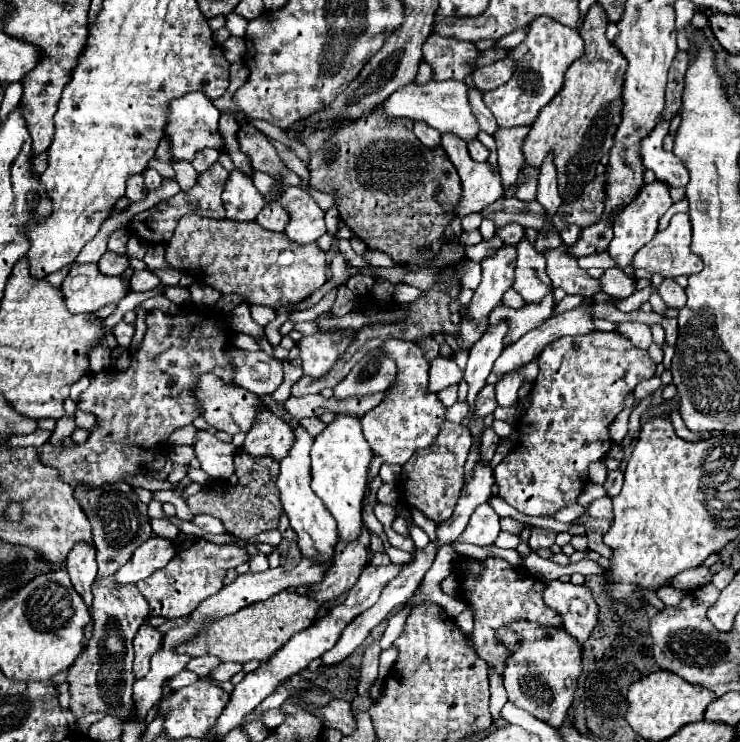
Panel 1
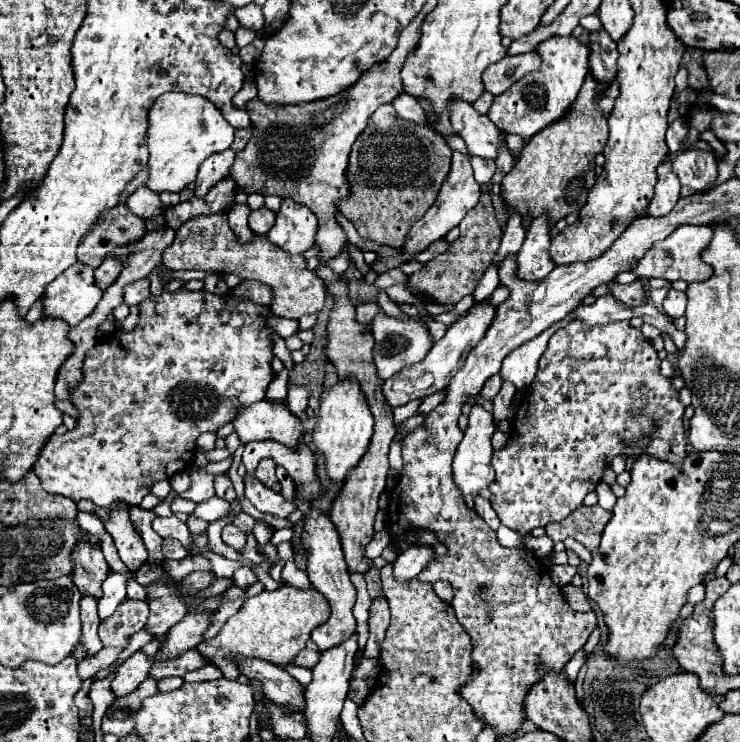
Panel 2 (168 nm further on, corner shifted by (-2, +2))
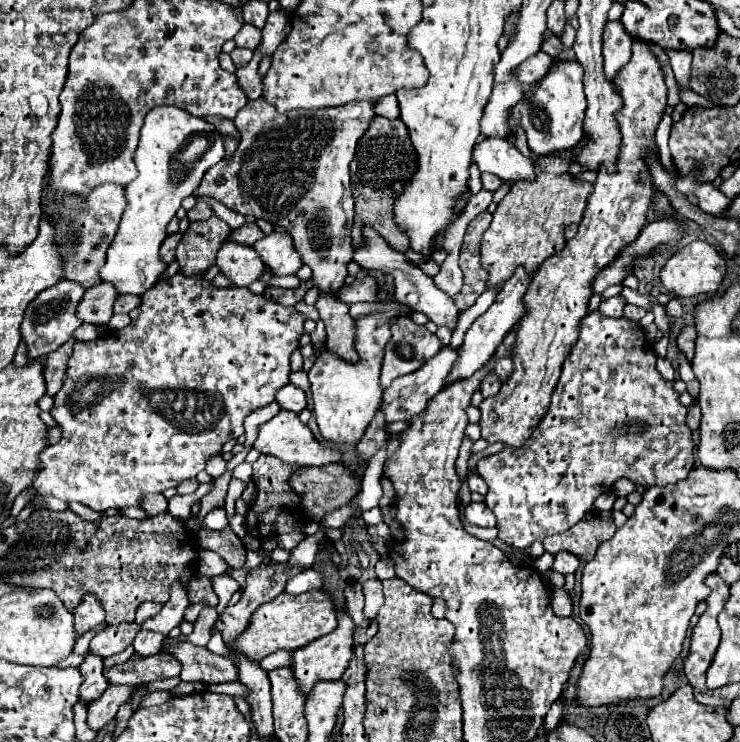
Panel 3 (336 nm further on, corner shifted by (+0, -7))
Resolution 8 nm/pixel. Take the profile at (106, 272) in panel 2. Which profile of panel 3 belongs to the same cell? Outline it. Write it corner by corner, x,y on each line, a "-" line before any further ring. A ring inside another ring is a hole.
96,284
88,288
78,304
78,318
88,324
106,324
112,318
112,304
116,300
116,292
110,284

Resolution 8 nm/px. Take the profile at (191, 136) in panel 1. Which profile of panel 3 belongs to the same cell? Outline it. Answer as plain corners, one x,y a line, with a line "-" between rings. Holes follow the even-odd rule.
158,106
146,114
140,144
136,148
134,164
138,168
136,180
124,186
126,194
126,212
122,214
118,232
108,248
106,264
100,268
100,278
110,282
118,294
136,294
150,290
158,278
168,268
162,262
160,246
166,240
168,222
176,216
180,202
198,188
202,176
210,166
224,158
224,142
218,130
202,118
188,116
188,112
174,106
-
194,136
202,136
208,140
208,150
196,158
196,162
186,164
178,158
178,154
192,142

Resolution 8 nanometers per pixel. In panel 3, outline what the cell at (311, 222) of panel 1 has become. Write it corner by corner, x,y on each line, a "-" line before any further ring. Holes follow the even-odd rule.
272,232
254,244
254,250
260,254
264,264
272,270
274,276
296,274
302,266
302,258
298,256
290,234

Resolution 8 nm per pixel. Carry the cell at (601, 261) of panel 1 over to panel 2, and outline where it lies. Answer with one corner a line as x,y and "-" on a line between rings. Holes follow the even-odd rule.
680,225
672,235
668,235
668,239
656,241
644,255
644,259
638,259
634,265
634,273
638,277
664,277
668,281
676,281
676,279
684,279
688,283
692,281
702,281
708,279
708,275
712,275
712,269
700,259
700,251
706,247
706,243
710,241
710,227
700,227
700,225

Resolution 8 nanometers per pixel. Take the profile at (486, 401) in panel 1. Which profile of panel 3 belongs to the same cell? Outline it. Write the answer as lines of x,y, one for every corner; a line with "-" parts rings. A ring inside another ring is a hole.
488,372
488,374
484,376
482,384
480,384
480,392
482,392
482,396
484,396
484,398
488,398
488,396
498,394
500,384
502,384
502,382
500,382
498,374
496,374
496,372

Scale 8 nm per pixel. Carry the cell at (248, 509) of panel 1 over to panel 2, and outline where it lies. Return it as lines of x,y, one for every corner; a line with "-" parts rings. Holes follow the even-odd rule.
262,459
260,465
256,467
256,479
262,481
266,487
274,489
274,491
280,491
280,483
278,483
278,479
276,479
274,467
276,467
276,465
272,463
272,459

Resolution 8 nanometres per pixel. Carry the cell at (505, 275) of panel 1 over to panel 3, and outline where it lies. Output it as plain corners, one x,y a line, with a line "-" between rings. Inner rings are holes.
444,348
438,352
438,356
434,356
434,360
430,360
430,364
426,364
426,368
420,368
418,372
414,372
410,376
396,378
394,384
384,390
384,402
380,404
380,410
384,412
386,422
410,420
412,416
422,412
422,408
426,408
426,404
436,396
436,392
442,390
444,378
450,374
450,366
454,366
456,356
458,356
458,350

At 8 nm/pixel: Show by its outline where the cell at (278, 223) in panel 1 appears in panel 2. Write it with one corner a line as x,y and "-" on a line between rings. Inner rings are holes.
260,207
260,209
254,209
248,217
248,225
254,233
268,233
272,229
272,225
276,223
276,213
270,211
268,207

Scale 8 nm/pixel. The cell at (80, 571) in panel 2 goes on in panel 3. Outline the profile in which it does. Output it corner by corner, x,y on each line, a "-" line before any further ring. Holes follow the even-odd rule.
86,596
86,600
82,600
82,604
74,610
76,638
80,638
84,632
100,626
102,622
104,622
102,604
98,604
98,600
94,596

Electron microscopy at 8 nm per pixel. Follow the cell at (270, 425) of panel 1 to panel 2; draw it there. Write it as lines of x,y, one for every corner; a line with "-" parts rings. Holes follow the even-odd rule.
252,441
244,445
242,463
250,475
254,475
254,469
260,463
260,459
266,457
272,459
276,465
286,467
296,487
304,483
304,495
308,495
308,499
314,501
318,497
320,485
316,483
316,473
314,473
316,459
304,443
298,443
298,447
288,447
276,441

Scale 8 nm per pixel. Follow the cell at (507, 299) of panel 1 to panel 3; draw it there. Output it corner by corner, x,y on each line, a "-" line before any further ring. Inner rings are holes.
408,316
394,320
390,344
386,344
382,362
382,386
388,388
394,378
416,372
428,358
440,352
440,340
426,326
414,324

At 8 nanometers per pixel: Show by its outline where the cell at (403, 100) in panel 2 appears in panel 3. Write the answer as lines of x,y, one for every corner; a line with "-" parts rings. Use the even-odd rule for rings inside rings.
386,96
374,104
374,114
384,118
398,118
398,102
396,96

